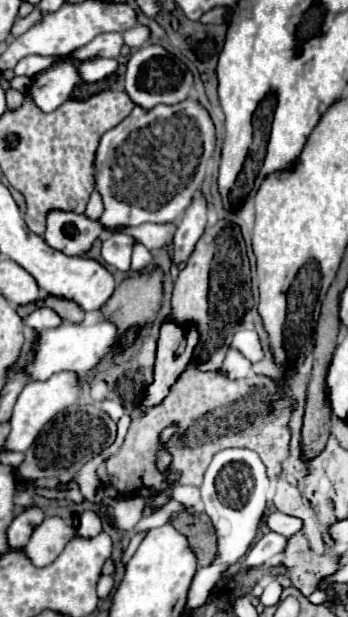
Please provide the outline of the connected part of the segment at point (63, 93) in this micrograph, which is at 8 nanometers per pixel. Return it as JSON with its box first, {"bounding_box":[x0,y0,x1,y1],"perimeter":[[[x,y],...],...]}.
{"bounding_box":[29,64,81,112],"perimeter":[[[61,64],[47,68],[43,76],[33,80],[29,92],[43,112],[53,112],[71,96],[77,84],[81,84],[77,68],[73,64]]]}

